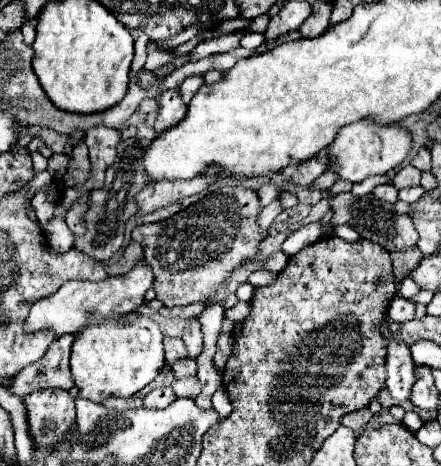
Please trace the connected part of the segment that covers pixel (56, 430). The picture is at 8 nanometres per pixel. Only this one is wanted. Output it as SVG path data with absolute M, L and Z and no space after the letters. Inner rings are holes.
M45 388L23 398L29 436L43 450L57 450L75 424L75 400L67 390Z

